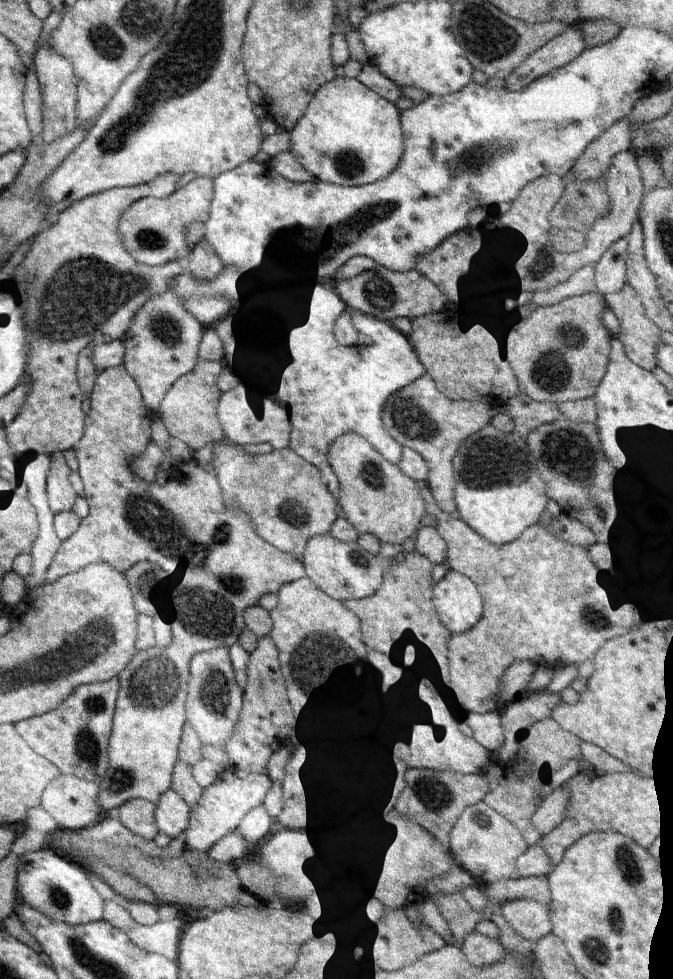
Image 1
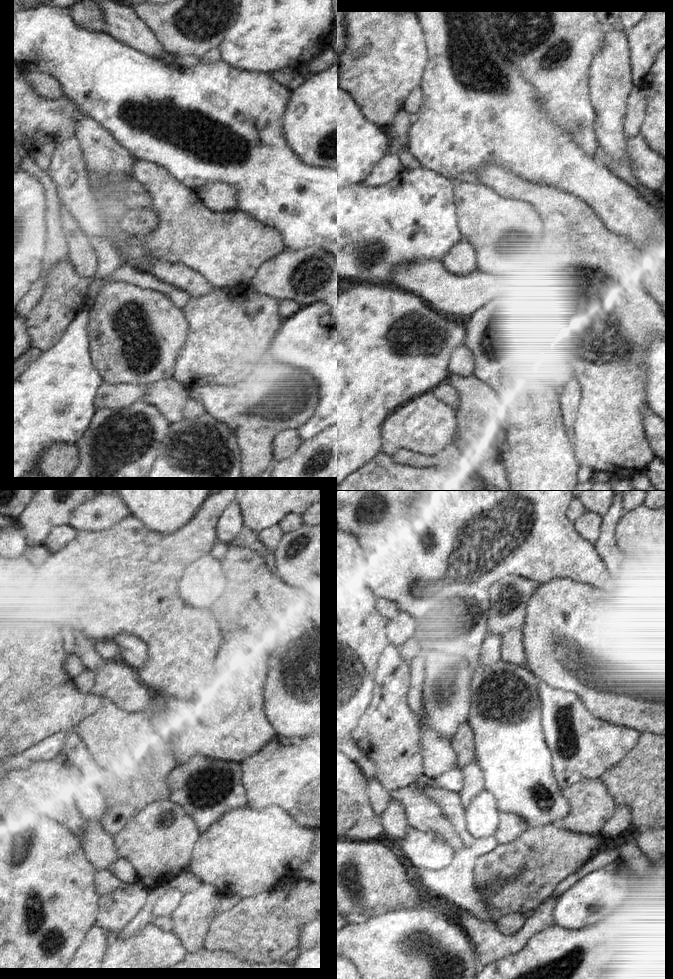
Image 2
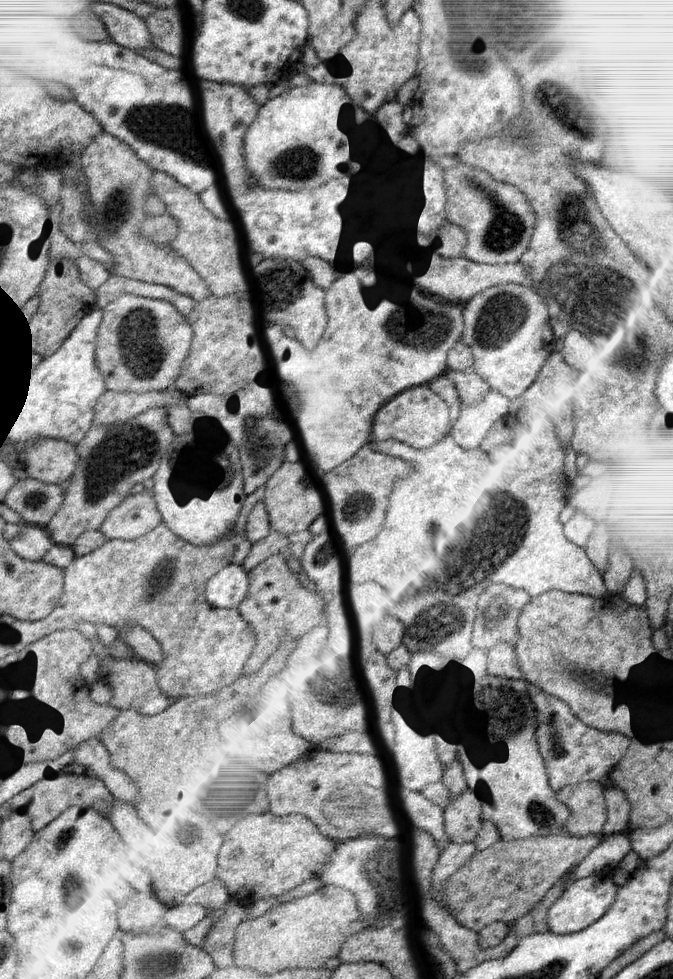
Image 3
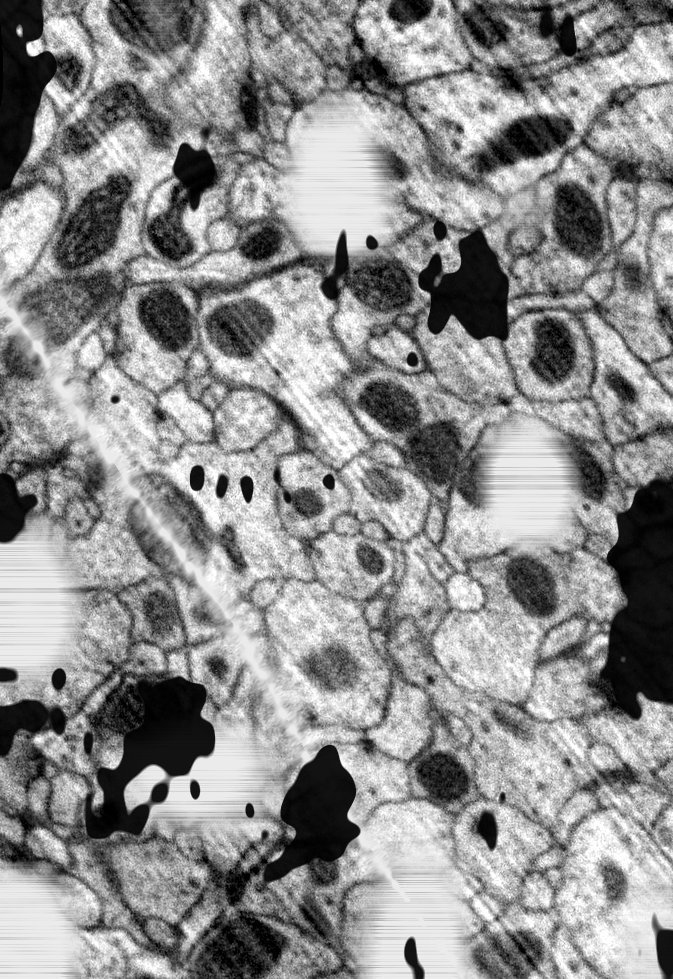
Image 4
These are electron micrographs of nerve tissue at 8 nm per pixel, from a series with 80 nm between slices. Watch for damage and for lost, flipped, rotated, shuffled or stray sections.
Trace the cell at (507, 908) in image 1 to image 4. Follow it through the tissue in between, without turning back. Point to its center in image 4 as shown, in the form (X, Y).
(537, 894)

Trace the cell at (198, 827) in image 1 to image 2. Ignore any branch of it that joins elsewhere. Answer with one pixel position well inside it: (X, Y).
(422, 814)

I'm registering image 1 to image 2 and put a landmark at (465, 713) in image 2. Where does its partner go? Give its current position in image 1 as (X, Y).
(191, 706)

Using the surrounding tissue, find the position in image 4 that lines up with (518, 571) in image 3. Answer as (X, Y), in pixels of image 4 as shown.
(134, 563)

